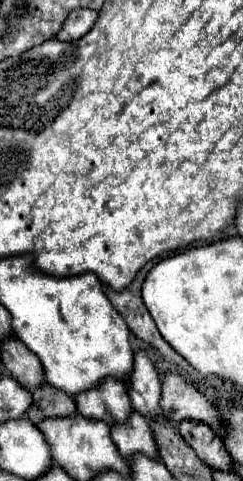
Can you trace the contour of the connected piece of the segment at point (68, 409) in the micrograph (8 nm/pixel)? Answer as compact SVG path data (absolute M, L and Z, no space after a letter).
M48 382L40 384L34 392L32 392L32 404L30 404L30 412L28 418L36 424L42 418L50 418L50 416L68 416L72 412L76 412L76 404L72 396L66 396L66 392L54 392L54 388L50 388Z

